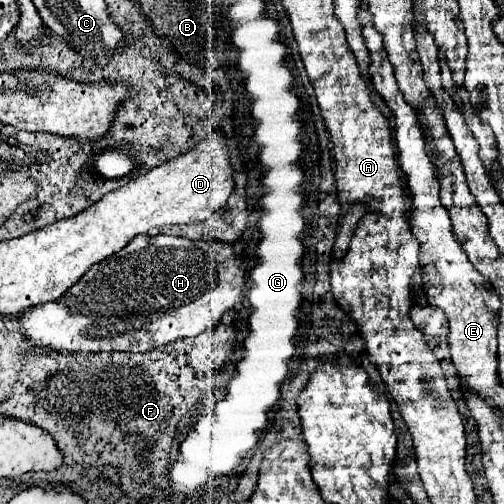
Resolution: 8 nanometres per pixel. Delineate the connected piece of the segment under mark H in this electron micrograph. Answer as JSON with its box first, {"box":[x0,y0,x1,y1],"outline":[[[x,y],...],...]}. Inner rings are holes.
{"box":[18,235,246,353],"outline":[[[138,235],[122,251],[118,251],[110,259],[92,265],[86,271],[86,275],[74,287],[70,287],[58,301],[52,301],[52,303],[46,303],[46,305],[38,305],[36,309],[30,309],[30,311],[22,313],[20,319],[18,319],[18,329],[24,333],[24,337],[34,341],[36,345],[50,347],[50,349],[60,351],[60,353],[100,353],[100,351],[142,351],[142,353],[146,353],[146,351],[150,351],[154,347],[168,345],[170,341],[186,339],[186,337],[196,337],[196,335],[204,333],[206,329],[216,327],[220,323],[224,311],[234,309],[234,305],[240,303],[238,295],[244,289],[244,283],[246,283],[244,255],[234,253],[234,247],[230,243],[226,243],[226,241],[218,241],[218,239],[212,239],[212,241],[192,241],[192,239],[174,237],[174,235],[156,235],[156,237]]]}

